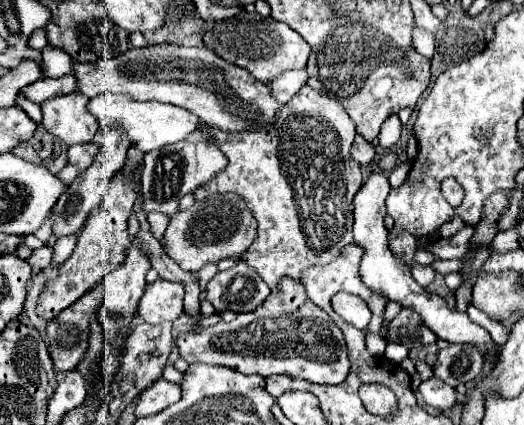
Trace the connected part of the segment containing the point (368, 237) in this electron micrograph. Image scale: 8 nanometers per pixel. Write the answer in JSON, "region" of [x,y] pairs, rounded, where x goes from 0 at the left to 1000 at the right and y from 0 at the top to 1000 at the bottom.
{"region":[[[718,405],[702,419],[702,428],[687,442],[687,452],[676,461],[676,569],[695,588],[691,598],[691,616],[687,616],[687,649],[691,664],[729,692],[737,706],[744,711],[760,711],[767,725],[779,725],[786,734],[794,734],[802,744],[802,753],[824,776],[832,781],[836,795],[851,800],[851,805],[893,805],[912,814],[924,828],[927,847],[947,847],[954,819],[939,805],[935,786],[905,762],[893,739],[878,739],[870,729],[855,729],[851,711],[832,696],[813,687],[813,678],[805,678],[802,668],[790,664],[782,631],[767,616],[756,612],[752,593],[740,584],[740,541],[733,536],[733,508],[737,508],[737,461],[744,452],[744,433],[740,419],[729,405]]]}

